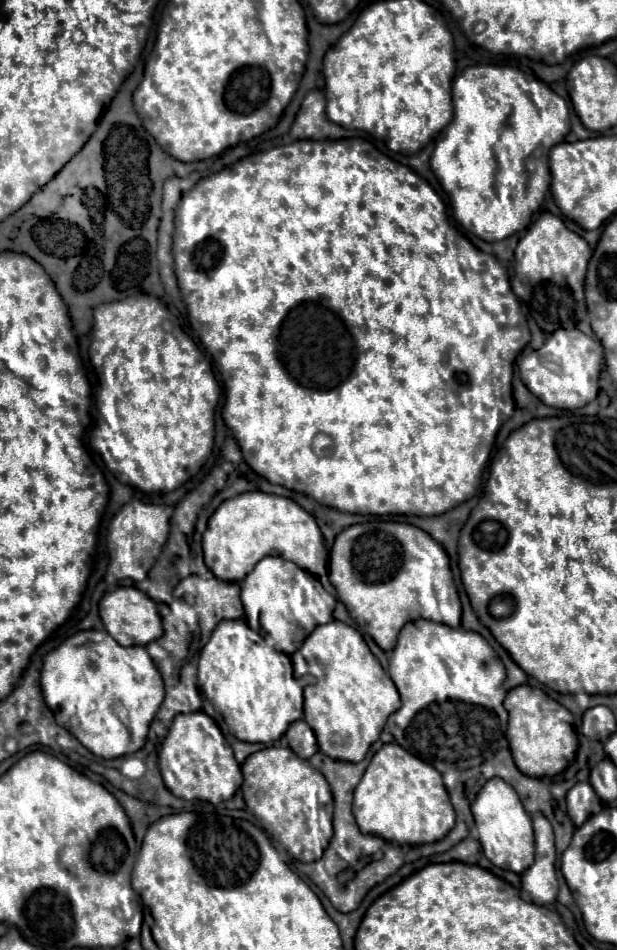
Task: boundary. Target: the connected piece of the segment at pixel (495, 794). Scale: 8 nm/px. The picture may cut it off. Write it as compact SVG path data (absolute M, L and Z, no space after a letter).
M501 778L487 780L487 784L477 792L475 800L471 802L471 812L475 818L475 826L479 830L479 842L483 846L483 854L497 868L521 874L525 872L525 868L533 864L535 860L533 822L511 784L507 784Z

